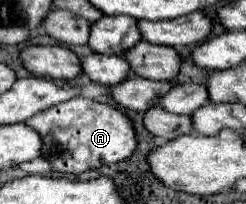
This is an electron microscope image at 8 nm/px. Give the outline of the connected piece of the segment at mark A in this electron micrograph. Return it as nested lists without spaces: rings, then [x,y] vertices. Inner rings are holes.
[[[74,96],[66,102],[60,102],[58,106],[42,110],[26,120],[26,124],[40,134],[42,158],[46,158],[52,170],[60,174],[82,174],[104,164],[126,160],[136,148],[130,120],[120,110],[84,96]]]

